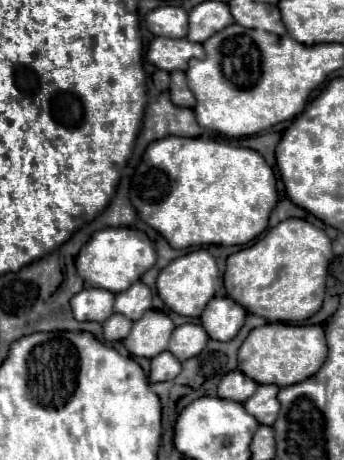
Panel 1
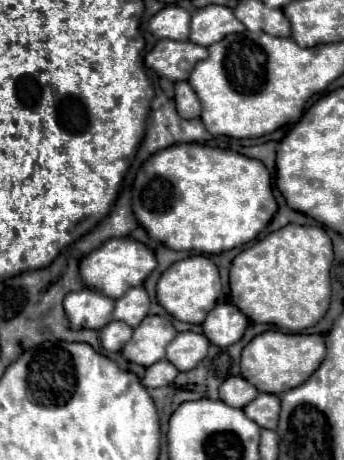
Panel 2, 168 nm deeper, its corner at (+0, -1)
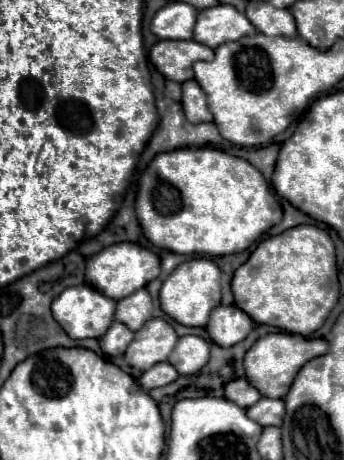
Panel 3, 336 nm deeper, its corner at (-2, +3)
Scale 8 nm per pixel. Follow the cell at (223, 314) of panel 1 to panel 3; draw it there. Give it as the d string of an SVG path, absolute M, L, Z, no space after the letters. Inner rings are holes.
M218 306L210 314L210 322L206 326L206 332L218 346L234 346L242 342L250 330L254 328L254 322L248 314L244 314L236 306Z

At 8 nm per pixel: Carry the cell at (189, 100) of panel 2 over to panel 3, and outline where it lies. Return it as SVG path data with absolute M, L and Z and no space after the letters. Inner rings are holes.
M188 80L182 84L182 106L184 114L192 124L212 122L214 116L208 108L208 98L196 80Z

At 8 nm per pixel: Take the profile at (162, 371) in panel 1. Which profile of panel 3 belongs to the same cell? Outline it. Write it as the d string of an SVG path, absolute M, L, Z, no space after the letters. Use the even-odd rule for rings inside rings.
M160 362L160 364L154 364L150 370L146 370L142 376L140 376L140 386L144 390L152 390L152 388L160 388L160 386L166 386L170 382L174 382L178 378L178 372L172 368L172 364L168 362Z

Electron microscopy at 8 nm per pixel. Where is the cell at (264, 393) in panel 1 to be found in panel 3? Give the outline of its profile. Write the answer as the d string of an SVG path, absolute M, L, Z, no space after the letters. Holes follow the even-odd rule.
M260 398L254 406L250 406L248 416L256 420L260 426L282 426L284 418L284 400Z

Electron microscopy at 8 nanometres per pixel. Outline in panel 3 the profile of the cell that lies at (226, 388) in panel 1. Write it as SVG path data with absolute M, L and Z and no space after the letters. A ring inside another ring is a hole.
M244 378L228 382L224 392L226 392L226 398L230 402L238 404L240 408L250 408L252 404L256 404L260 400L260 392L252 384L248 384L248 380L244 380Z

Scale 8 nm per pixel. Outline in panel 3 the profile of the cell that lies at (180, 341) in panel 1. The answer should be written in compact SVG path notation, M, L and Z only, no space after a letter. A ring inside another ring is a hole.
M182 336L178 338L176 348L172 350L170 364L180 372L182 376L192 376L200 372L200 368L210 358L210 344L200 336Z

